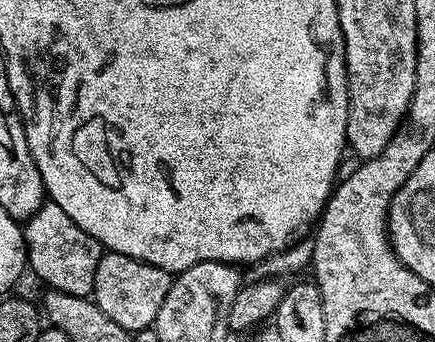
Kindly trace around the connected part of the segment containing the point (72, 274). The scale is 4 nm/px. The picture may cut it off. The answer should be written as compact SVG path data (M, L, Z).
M44 202L39 207L37 214L33 214L22 225L23 247L25 260L35 271L39 280L44 280L44 285L53 290L61 290L65 294L90 297L95 291L97 278L97 262L101 262L105 251L102 244L93 238L93 234L85 234L61 206Z

